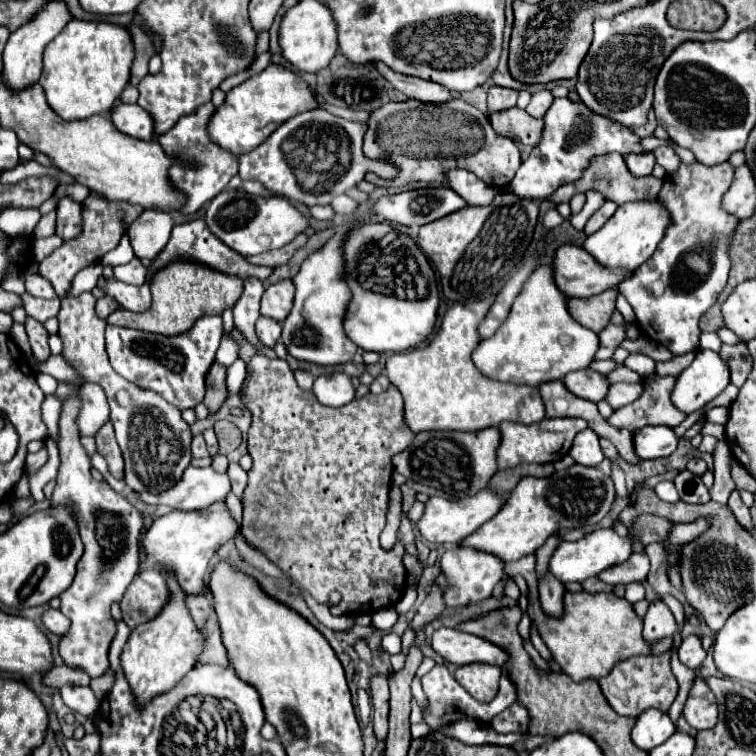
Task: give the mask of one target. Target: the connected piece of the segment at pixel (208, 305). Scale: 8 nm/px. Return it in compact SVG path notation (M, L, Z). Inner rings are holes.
M176 259L158 269L156 273L152 273L150 289L152 289L152 307L148 311L130 313L124 309L116 309L108 315L106 323L118 327L142 329L150 333L176 335L190 329L190 325L202 315L220 315L226 307L234 307L234 303L242 295L242 279L228 277L228 273L216 273L216 269L208 269L206 265L200 265L196 261Z

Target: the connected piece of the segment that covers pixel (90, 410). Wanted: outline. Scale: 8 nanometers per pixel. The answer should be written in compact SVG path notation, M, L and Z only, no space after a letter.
M84 383L78 389L80 397L80 413L76 417L76 425L80 435L96 435L98 429L108 421L108 401L104 397L104 389L96 383Z

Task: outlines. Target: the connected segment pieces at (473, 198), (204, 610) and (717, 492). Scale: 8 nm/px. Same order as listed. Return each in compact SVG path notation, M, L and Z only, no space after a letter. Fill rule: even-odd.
M452 169L448 173L450 187L471 206L484 206L492 202L498 190L484 185L476 175L466 169Z
M205 592L199 595L186 594L186 605L199 630L204 628L206 619L213 612L210 601Z
M718 441L714 451L714 487L710 489L710 494L715 495L716 503L726 505L734 487L736 485L730 477L730 447L726 441Z

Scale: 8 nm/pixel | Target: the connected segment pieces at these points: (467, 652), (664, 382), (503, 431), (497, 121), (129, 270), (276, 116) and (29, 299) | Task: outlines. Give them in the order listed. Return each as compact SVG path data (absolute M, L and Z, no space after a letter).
M442 627L432 635L432 649L442 655L446 661L456 665L470 663L488 663L504 667L508 663L506 649L500 649L496 643L464 633L460 629Z
M648 375L642 379L644 393L614 411L614 415L608 419L614 427L624 427L628 431L642 429L646 425L666 425L676 427L686 419L686 413L680 413L676 405L672 405L672 389L674 389L676 377L666 375Z
M542 419L534 425L522 425L504 421L498 425L500 429L500 445L496 449L498 455L498 469L512 469L520 463L552 463L562 459L576 437L578 431L586 429L588 423L584 419Z
M520 107L506 109L504 113L490 113L490 123L496 133L530 147L540 143L540 133L544 131L544 121L534 119Z
M136 257L126 265L114 267L114 277L124 281L124 283L130 283L130 285L138 285L138 287L144 285L146 283L146 275L148 275L148 269Z
M268 65L260 75L250 77L226 93L226 101L216 109L212 121L208 121L208 135L230 153L242 155L256 149L286 119L314 107L318 103L300 77L280 65Z
M28 293L20 295L20 299L22 299L22 303L24 303L26 313L28 313L30 317L38 319L38 321L46 321L46 319L58 315L58 311L60 311L60 299L40 301L40 299L36 299L36 297L28 295Z

